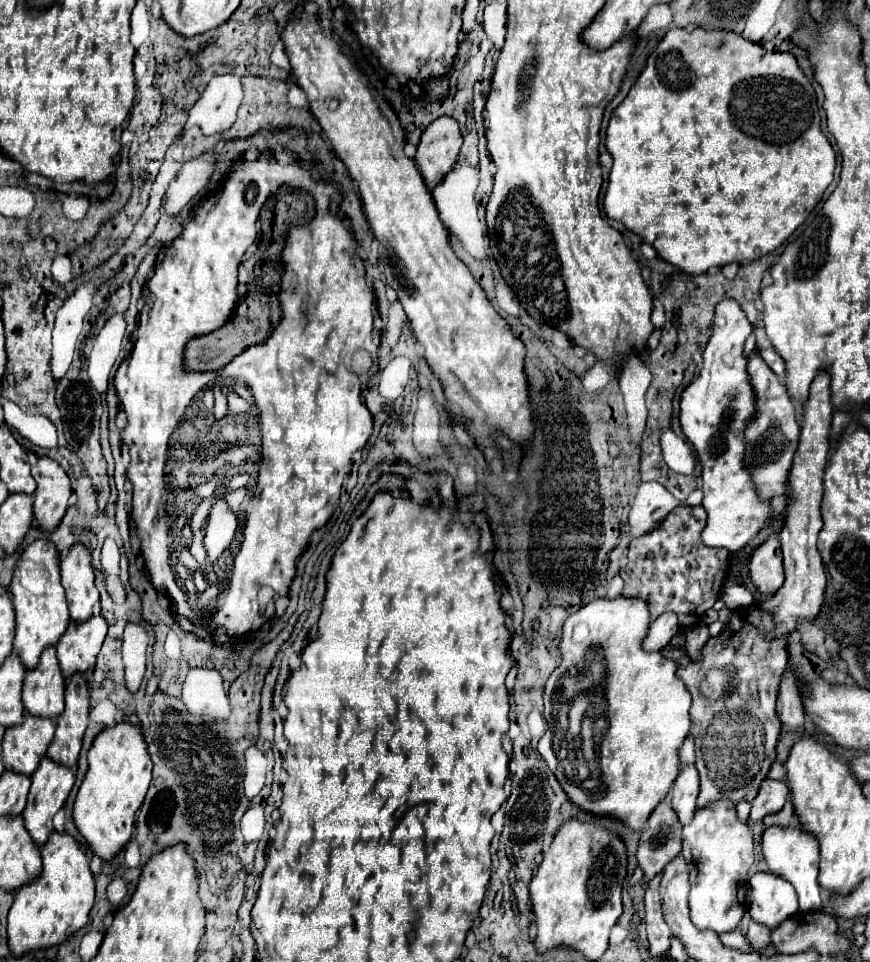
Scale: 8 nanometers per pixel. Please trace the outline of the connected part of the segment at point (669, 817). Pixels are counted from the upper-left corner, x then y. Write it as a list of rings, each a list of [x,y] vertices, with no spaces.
[[[661,801],[639,837],[637,867],[643,871],[643,885],[665,869],[681,853],[681,825],[667,801]]]

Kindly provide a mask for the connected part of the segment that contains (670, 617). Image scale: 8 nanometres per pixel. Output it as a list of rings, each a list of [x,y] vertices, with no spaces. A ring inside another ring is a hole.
[[[663,613],[655,621],[651,621],[647,637],[643,641],[645,651],[661,651],[669,645],[671,637],[679,631],[677,627],[677,615],[675,613]]]

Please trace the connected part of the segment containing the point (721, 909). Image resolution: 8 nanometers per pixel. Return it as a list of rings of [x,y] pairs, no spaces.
[[[717,801],[709,805],[707,809],[699,809],[693,817],[693,821],[683,827],[683,857],[689,865],[689,881],[691,881],[691,895],[689,895],[689,907],[691,907],[691,921],[697,929],[711,929],[715,933],[731,931],[739,925],[739,921],[745,915],[745,895],[747,895],[747,871],[753,865],[753,833],[749,825],[741,823],[737,819],[735,803],[731,801]]]

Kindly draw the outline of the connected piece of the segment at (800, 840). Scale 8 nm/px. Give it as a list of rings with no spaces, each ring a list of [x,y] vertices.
[[[767,827],[763,833],[763,857],[765,863],[769,867],[771,873],[783,877],[785,881],[789,881],[797,895],[799,895],[799,909],[803,913],[809,911],[821,911],[821,887],[817,883],[817,873],[819,873],[819,845],[817,839],[813,835],[801,833],[799,827]]]

